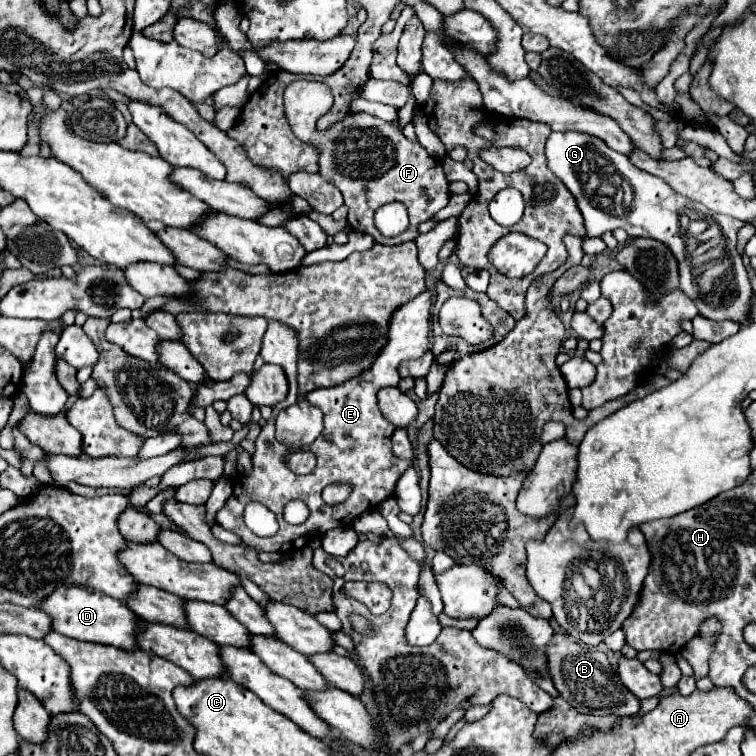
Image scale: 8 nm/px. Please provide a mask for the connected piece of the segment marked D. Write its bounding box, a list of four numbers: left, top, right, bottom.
[39,586,137,650]

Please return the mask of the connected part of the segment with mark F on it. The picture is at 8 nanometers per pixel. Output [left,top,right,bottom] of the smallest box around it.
[285,100,451,244]

